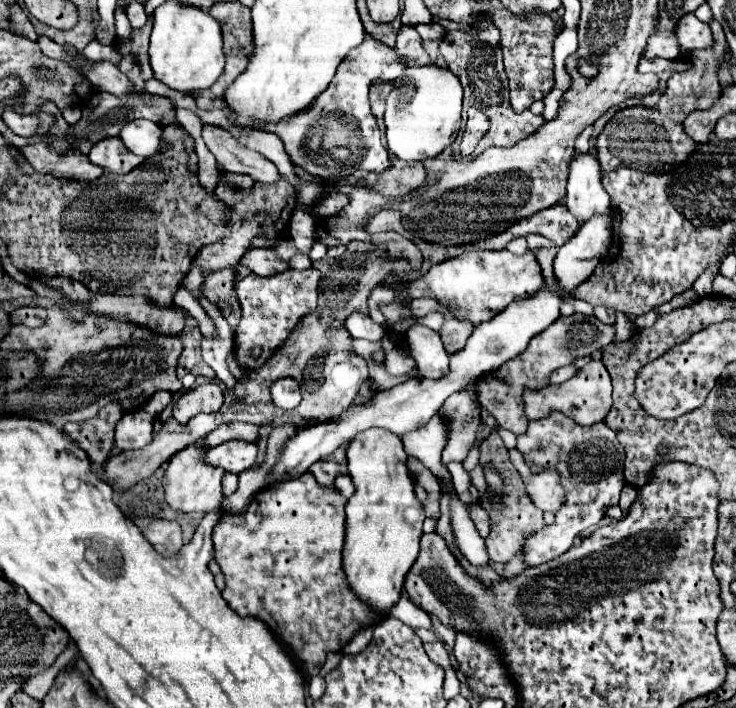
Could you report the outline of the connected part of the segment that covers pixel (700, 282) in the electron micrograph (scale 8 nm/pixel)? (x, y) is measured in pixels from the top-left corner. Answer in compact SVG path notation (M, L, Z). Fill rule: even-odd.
M718 265L714 267L708 267L704 271L704 275L700 275L694 285L692 285L692 291L698 295L698 297L706 297L706 295L712 295L712 275L718 273Z

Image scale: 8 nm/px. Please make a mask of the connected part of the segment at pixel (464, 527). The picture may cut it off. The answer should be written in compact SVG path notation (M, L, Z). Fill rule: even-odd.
M452 497L450 503L450 513L452 513L452 527L454 527L454 535L456 535L456 543L458 549L462 551L462 555L474 565L474 567L484 567L490 563L490 557L486 555L486 543L480 537L480 533L474 527L474 521L468 515L468 509L462 501L458 501L458 497Z

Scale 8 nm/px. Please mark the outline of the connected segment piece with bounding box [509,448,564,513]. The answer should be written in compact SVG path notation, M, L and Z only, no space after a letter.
M516 448L509 450L510 461L514 461L518 473L522 475L524 483L526 483L526 491L532 497L532 501L536 503L536 507L540 507L542 511L552 511L556 513L562 507L562 483L558 479L556 471L542 471L538 475L532 475L530 469L524 461L524 456Z

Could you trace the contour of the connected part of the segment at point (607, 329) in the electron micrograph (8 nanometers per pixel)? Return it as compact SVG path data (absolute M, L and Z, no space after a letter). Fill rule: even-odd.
M574 313L570 317L560 317L558 323L554 323L554 327L548 327L546 331L542 331L542 335L536 335L528 343L526 351L522 351L522 355L516 355L514 359L504 363L498 371L492 371L478 379L480 405L496 417L500 427L510 429L516 435L522 435L522 431L526 431L526 423L528 423L528 417L524 415L524 403L522 403L524 387L530 387L530 389L546 387L548 375L554 369L570 365L578 357L592 355L596 349L602 349L604 345L612 343L614 335L616 335L616 327L598 321L596 317L586 317L586 315L578 315L578 313Z

